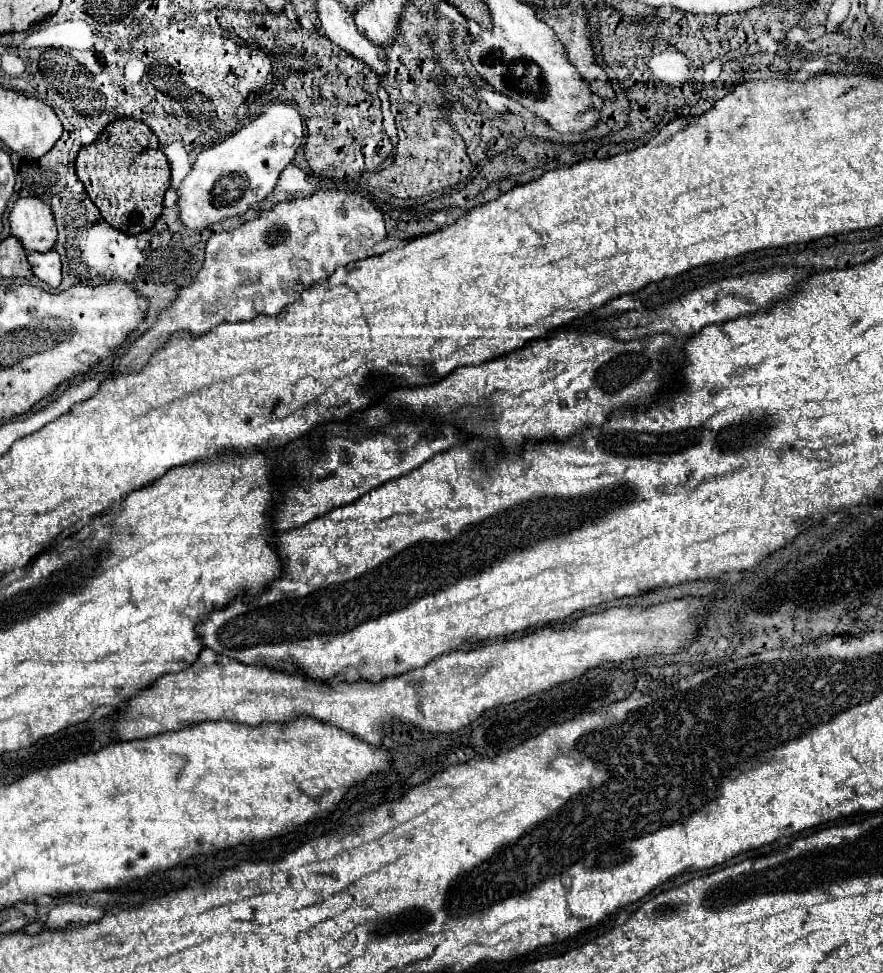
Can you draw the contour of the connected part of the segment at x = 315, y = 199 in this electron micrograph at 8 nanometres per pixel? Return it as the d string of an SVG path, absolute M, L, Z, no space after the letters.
M320 190L308 198L280 202L252 222L246 222L228 232L214 234L206 244L206 260L196 280L188 288L182 288L176 302L158 316L152 330L142 334L130 346L118 370L140 370L146 360L156 350L160 350L170 338L170 334L174 334L176 330L190 330L196 336L206 330L212 330L222 322L252 320L256 314L276 316L284 306L292 304L294 300L300 300L300 294L306 288L330 278L338 266L346 266L350 262L374 256L374 246L384 238L386 228L382 212L372 203L354 203L354 193L340 190Z

